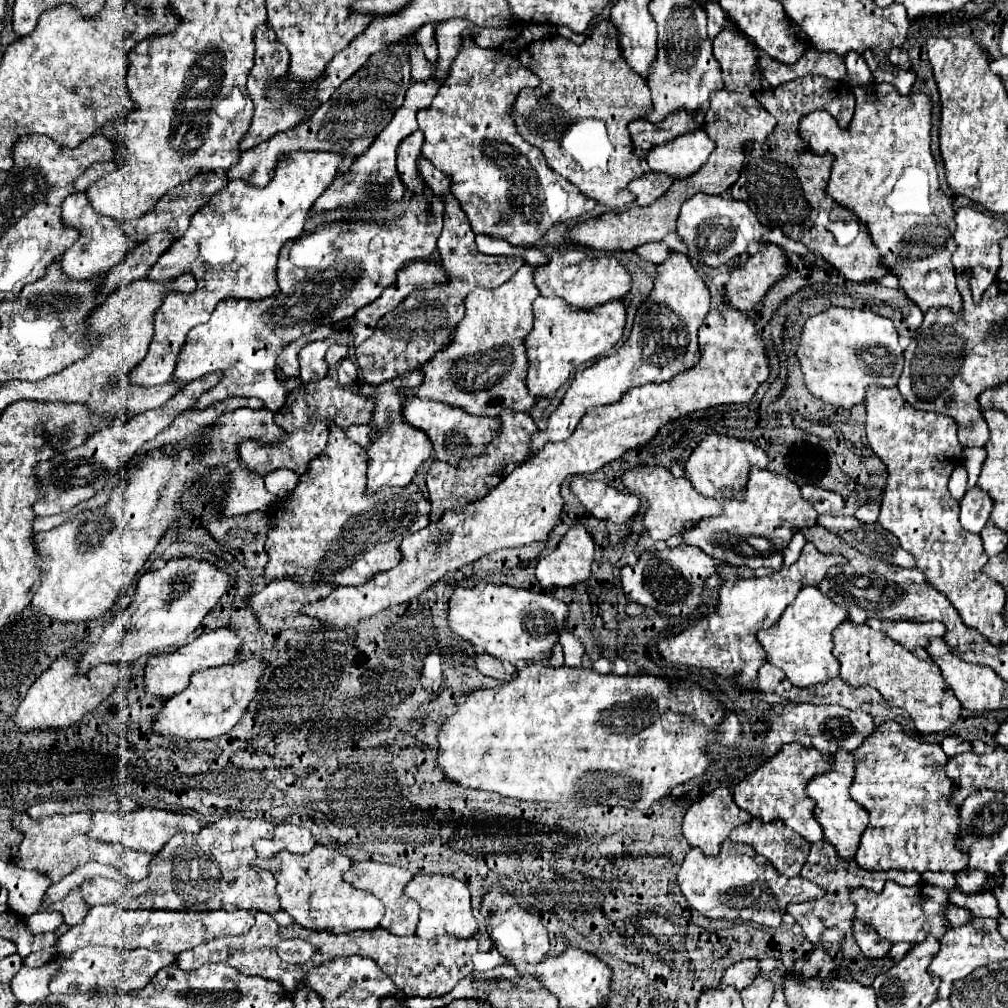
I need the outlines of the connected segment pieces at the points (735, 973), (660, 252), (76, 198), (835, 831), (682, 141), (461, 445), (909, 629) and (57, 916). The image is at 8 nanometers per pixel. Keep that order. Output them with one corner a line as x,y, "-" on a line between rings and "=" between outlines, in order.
757,959
739,961
731,967
727,967
727,971
721,977
721,987
735,987
737,991
743,991
747,985
753,983
757,971
759,971
=
663,241
659,243
647,243
647,245
639,245
633,253
643,259
643,261
651,261
651,263
659,263
659,261
665,261
667,253
671,251
669,245
665,245
=
71,193
63,201
61,221
63,225
79,231
77,243
71,249
67,249
61,257
61,269
71,281
89,281
95,277
103,277
111,267
115,267
135,247
133,239
123,233
119,221
111,221
111,217
103,217
91,209
85,193
=
837,751
833,755
833,763
829,767
827,773
819,773
815,775
809,783
807,783
807,795
811,799
815,799
815,819
821,823
825,839
835,845
837,853
843,859
853,859
855,857
855,849
859,845
859,837
865,831
867,823
869,823
869,815
867,811
855,803
847,789
851,785
851,773
853,773
853,757
847,751
=
699,129
695,133
685,133
669,143
653,147
647,153
647,163
651,171
683,179
693,175
707,161
713,149
715,143
703,129
=
407,397
401,407
401,417
407,425
421,429
435,449
435,459
447,461
447,463
459,463
461,459
471,459
479,453
483,453
483,447
487,441
491,441
499,431
499,419
497,417
471,417
463,413
461,409
451,409
449,405
419,399
419,397
=
871,619
867,621
871,629
883,631
887,637
891,637
895,643
899,643
905,649
915,647
927,647
931,637
943,635
943,625
939,621
931,623
917,623
917,621
889,621
889,619
=
35,913
27,917
25,923
33,935
43,935
43,933
55,931
63,923
63,917
61,913

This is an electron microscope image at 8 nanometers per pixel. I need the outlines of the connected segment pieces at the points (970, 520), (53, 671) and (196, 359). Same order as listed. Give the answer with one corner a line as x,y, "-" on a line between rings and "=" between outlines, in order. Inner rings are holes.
979,487
967,489
965,497
961,499
961,525
971,531
971,533
979,533
991,513
993,501
987,497
987,493
983,493
=
59,657
41,677
31,685
25,699
19,703
13,721
19,731
51,731
67,729
81,717
99,707
99,703
129,677
131,665
99,665
85,675
75,677
75,657
=
425,189
421,197
413,197
407,213
397,221
387,221
379,225
377,223
351,223
351,225
339,223
334,226
318,227
315,231
293,241
289,257
287,257
287,249
283,249
279,257
277,291
271,297
265,297
261,301
245,301
245,299
221,301
215,307
211,319
203,325
197,325
187,335
187,341
179,353
173,381
185,385
197,377
219,371
221,373
219,383
207,393
203,393
199,401
193,405
193,409
207,409
219,401
225,401
227,397
241,395
241,397
257,397
263,401
263,405
269,411
279,411
287,399
287,391
275,375
275,359
283,351
283,347
295,341
297,337
301,337
303,333
313,331
317,325
331,325
341,319
353,317
357,309
373,303
389,285
395,283
395,273
401,267
419,259
429,259
433,249
437,247
437,239
443,227
441,215
443,215
443,203
431,193
431,189
-
299,283
309,283
307,287
311,287
313,293
319,293
319,297
317,295
299,297
299,289
297,289

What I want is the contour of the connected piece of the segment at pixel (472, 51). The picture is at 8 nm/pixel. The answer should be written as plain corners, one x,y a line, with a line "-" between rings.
467,37
457,49
457,57
449,67
449,73
441,83
437,97
429,107
421,109
417,117
419,129
425,133
425,143
421,149
423,157
431,159
431,163
439,171
451,175
451,193
455,193
455,197
461,201
471,229
475,233
503,237
511,245
523,247
529,247
533,241
541,239
553,223
585,215
597,205
567,179
553,173
547,167
543,153
539,153
539,149
535,149
531,143
523,141
521,135
515,131
515,123
509,115
513,99
519,89
535,85
539,85
539,77
519,65
519,59
515,55
503,53
501,49
483,49
471,37

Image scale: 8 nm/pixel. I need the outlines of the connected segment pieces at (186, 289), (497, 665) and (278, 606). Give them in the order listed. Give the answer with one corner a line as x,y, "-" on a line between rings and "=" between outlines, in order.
183,275
171,285
171,289
183,291
183,293
191,293
195,287
197,287
197,283
195,283
195,277
191,277
191,275
=
481,653
481,655
475,655
475,667
479,673
487,675
487,677
493,677
493,679
505,679
505,669
501,665
501,661
497,661
495,657
487,655
487,653
=
271,581
263,591
247,597
247,607
269,633
289,629
289,613
299,611
309,601
321,599
321,585
303,589
293,581

